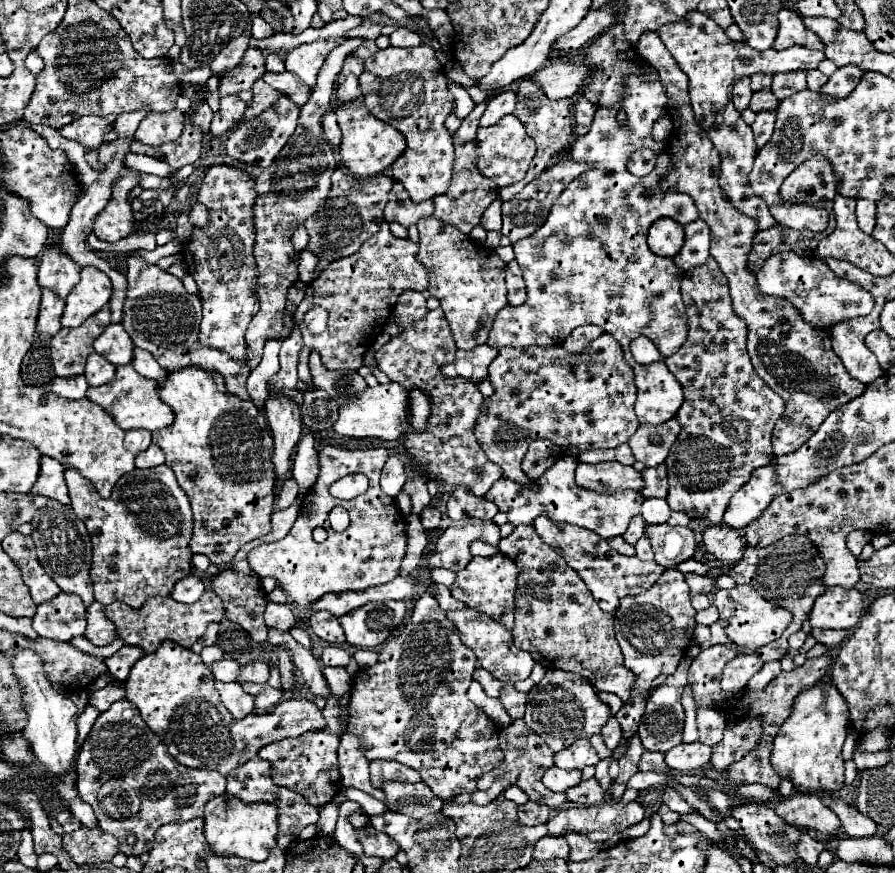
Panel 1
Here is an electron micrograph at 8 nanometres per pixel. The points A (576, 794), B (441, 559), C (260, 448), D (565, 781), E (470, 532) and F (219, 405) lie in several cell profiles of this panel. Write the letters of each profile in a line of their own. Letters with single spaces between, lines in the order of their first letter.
A
B E
C F
D

